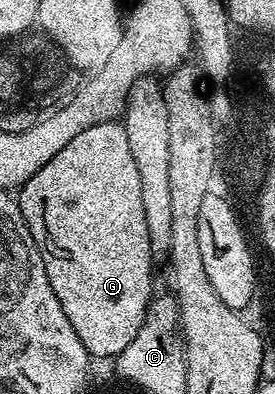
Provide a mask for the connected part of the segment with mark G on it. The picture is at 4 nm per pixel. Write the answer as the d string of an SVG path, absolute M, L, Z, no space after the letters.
M104 120L96 126L89 126L84 132L75 134L72 140L68 140L68 144L62 146L60 152L56 152L52 160L48 160L48 164L44 164L44 168L37 170L22 185L17 191L16 201L28 224L28 232L32 232L32 240L36 240L38 250L42 253L44 268L48 272L52 290L56 292L64 308L64 316L68 316L68 324L76 328L76 336L80 336L80 344L84 344L84 348L95 359L117 359L118 354L124 352L124 348L128 348L132 340L136 340L136 332L140 332L144 324L146 311L150 309L152 295L155 293L153 290L154 266L156 266L156 259L152 256L152 248L148 240L148 220L144 218L144 192L140 186L140 168L136 168L136 159L132 156L131 145L128 144L128 132L125 125L121 121Z

